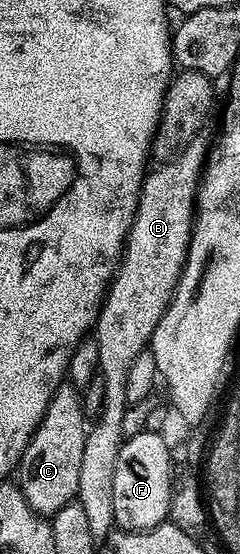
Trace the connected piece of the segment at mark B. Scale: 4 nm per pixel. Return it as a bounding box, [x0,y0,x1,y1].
[77,138,206,538]

